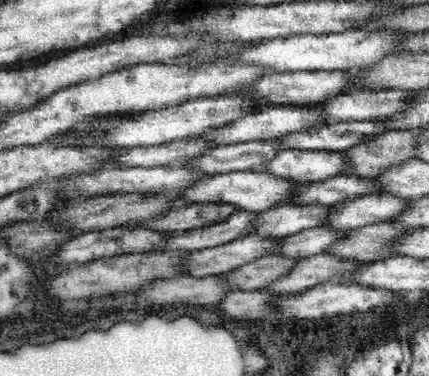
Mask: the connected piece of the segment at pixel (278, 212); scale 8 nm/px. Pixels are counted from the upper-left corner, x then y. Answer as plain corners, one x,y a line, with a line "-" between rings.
282,204
256,214
258,218
250,235
276,239
292,236
310,228
322,228
326,218
332,213
330,213
330,206

